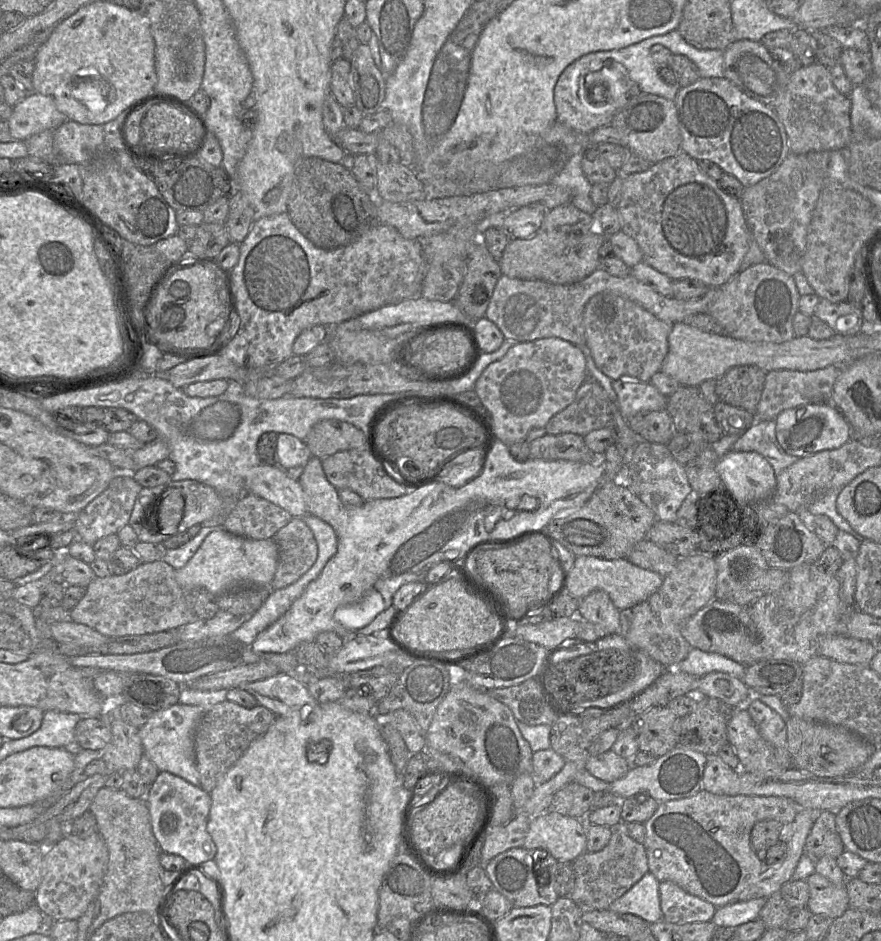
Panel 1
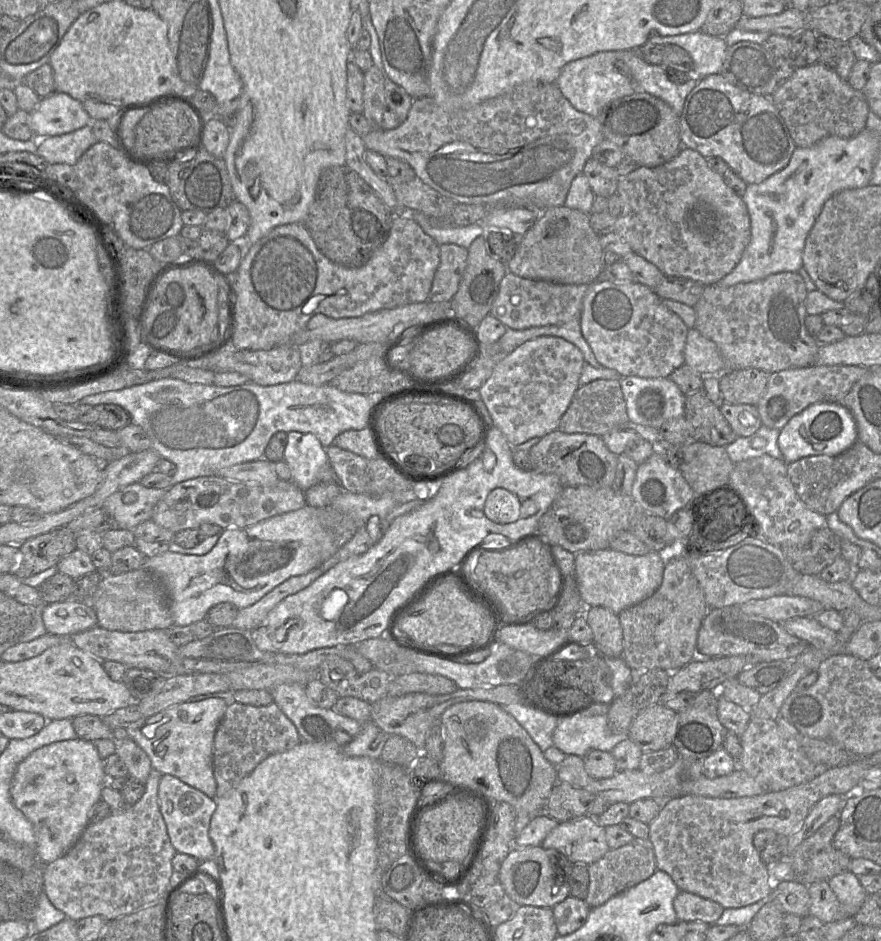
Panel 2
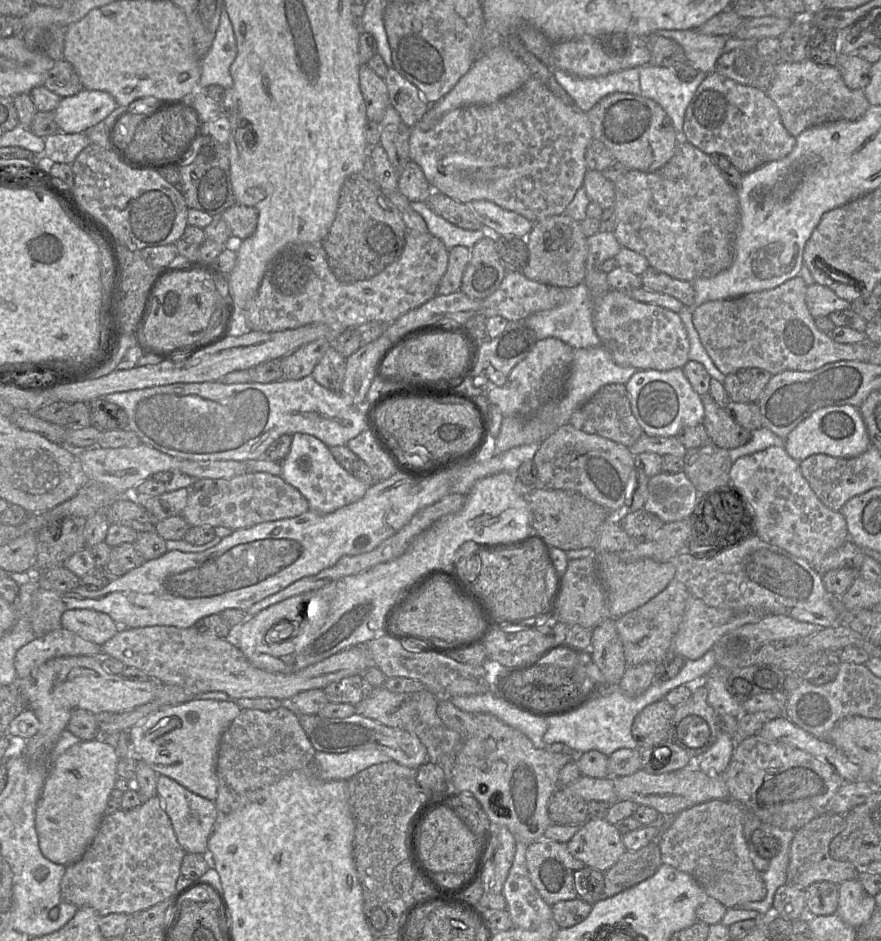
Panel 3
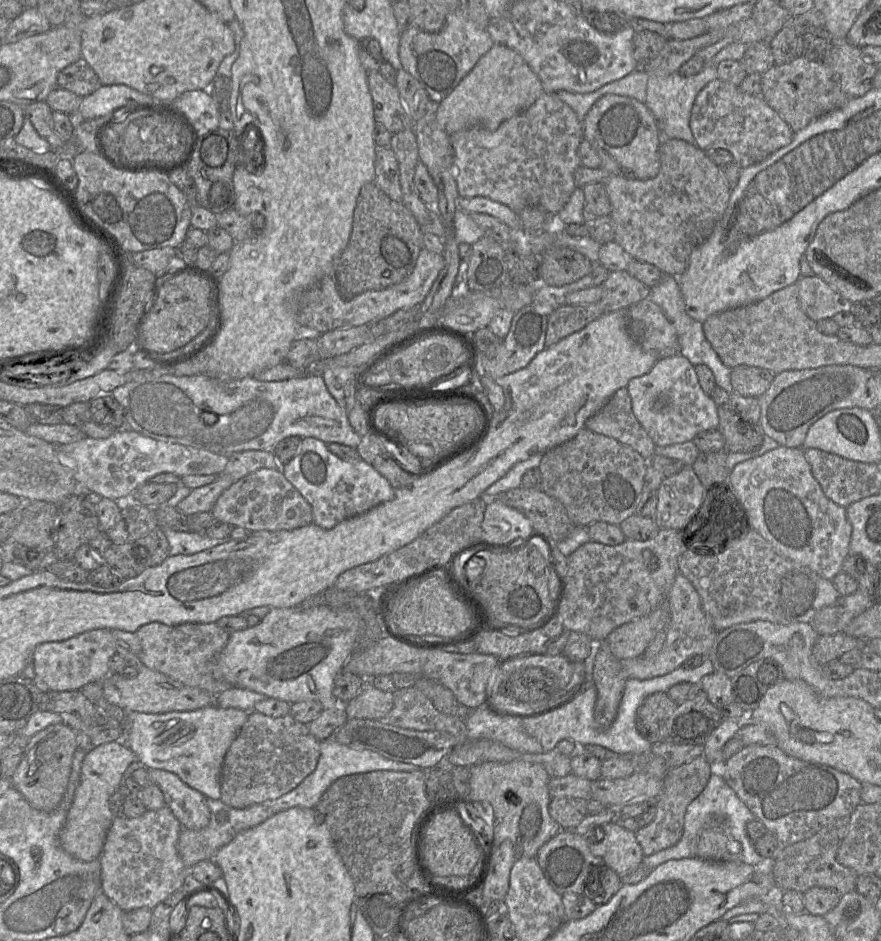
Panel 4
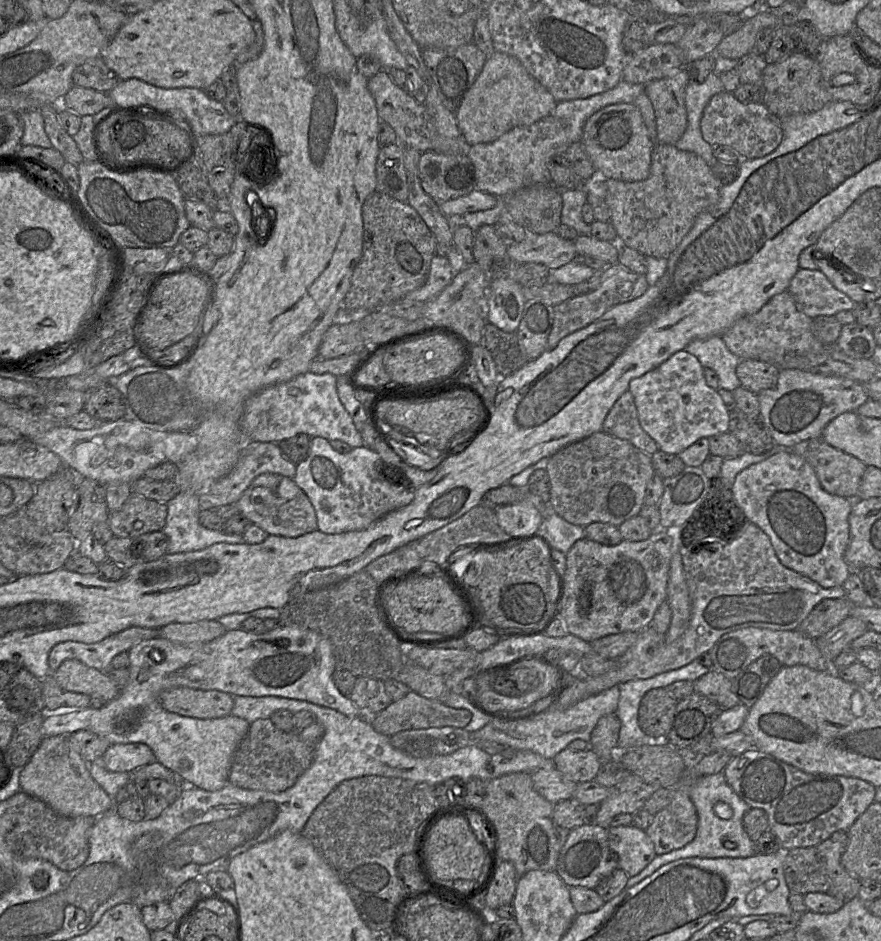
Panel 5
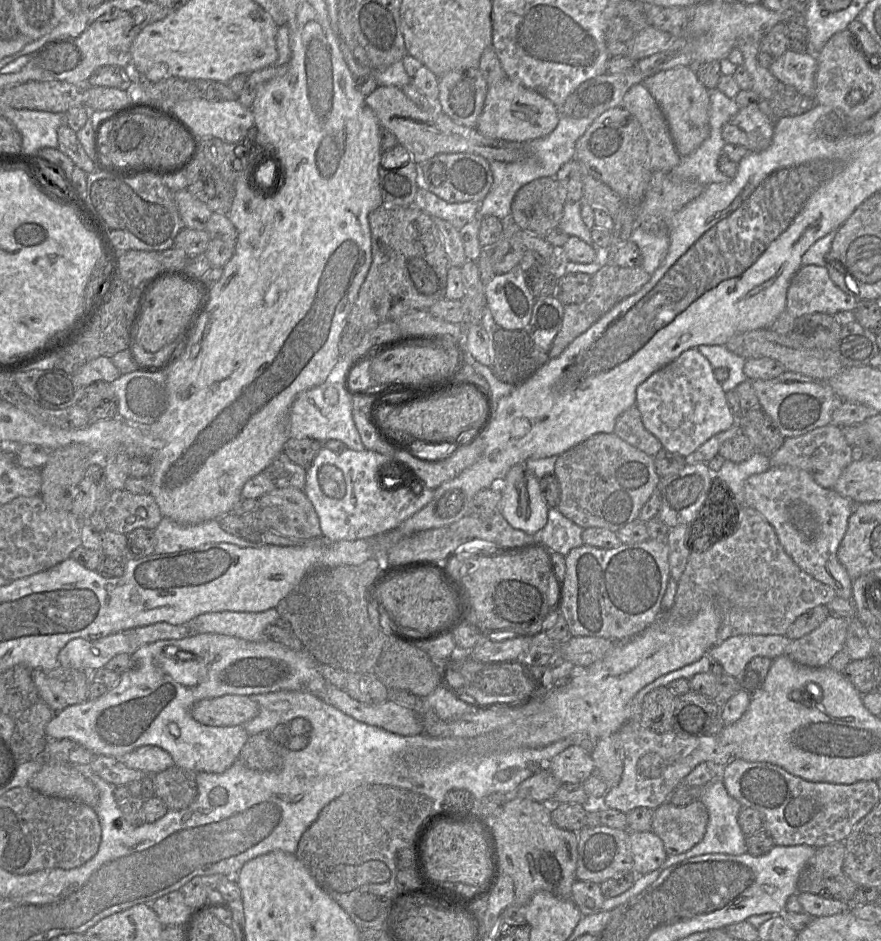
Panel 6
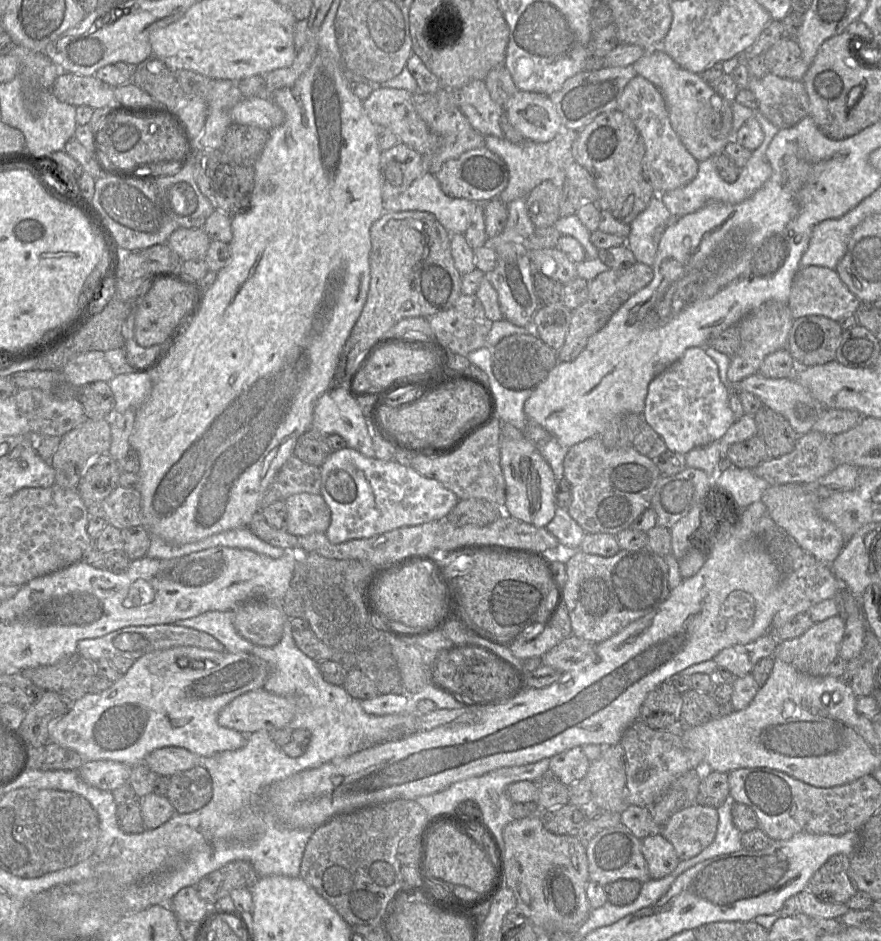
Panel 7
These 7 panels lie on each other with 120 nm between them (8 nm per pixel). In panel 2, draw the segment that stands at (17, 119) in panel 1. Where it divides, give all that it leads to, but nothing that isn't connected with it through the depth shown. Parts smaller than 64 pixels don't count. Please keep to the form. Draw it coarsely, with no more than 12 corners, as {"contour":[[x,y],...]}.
{"contour":[[62,92],[30,112],[37,140],[91,125],[82,103]]}

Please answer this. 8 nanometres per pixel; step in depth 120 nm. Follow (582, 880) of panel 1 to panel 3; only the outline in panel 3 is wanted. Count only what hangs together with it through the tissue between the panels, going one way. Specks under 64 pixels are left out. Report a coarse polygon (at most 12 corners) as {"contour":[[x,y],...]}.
{"contour":[[657,841],[627,850],[604,871],[600,900],[650,878],[661,864]]}

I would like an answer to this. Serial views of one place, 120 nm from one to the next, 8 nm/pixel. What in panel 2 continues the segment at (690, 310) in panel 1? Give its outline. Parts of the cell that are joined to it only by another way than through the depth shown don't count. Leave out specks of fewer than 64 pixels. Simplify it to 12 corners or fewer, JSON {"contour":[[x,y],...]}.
{"contour":[[507,271],[490,315],[507,328],[580,318],[588,284]]}

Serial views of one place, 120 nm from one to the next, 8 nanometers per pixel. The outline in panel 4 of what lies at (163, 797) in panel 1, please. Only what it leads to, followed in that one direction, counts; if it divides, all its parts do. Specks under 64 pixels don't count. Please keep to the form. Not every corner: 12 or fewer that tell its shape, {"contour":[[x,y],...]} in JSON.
{"contour":[[148,769],[184,829],[210,821],[207,798],[176,774]]}

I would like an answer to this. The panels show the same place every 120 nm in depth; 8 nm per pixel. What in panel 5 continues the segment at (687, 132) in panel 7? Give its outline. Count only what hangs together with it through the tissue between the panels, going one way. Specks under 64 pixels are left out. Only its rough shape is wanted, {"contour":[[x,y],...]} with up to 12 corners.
{"contour":[[684,66],[645,85],[658,143],[675,145],[687,127]]}

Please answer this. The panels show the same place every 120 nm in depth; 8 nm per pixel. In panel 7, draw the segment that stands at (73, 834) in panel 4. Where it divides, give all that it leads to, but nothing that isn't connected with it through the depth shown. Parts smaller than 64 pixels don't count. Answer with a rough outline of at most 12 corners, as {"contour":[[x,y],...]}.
{"contour":[[167,746],[149,753],[144,764],[170,777],[199,766],[185,748]]}

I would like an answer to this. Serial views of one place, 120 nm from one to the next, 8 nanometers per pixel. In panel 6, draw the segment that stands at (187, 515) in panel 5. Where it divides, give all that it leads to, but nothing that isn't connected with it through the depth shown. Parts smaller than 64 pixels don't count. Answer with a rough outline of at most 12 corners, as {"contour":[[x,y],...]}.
{"contour":[[163,517],[154,530],[155,554],[206,543],[264,545],[225,532],[218,520],[183,525]]}

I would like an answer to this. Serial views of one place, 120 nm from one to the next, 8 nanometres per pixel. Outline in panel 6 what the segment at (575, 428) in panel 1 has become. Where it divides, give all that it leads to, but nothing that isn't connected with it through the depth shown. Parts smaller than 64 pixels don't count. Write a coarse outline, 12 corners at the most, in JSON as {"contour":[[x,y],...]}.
{"contour":[[636,405],[617,417],[613,433],[651,457],[663,448]]}

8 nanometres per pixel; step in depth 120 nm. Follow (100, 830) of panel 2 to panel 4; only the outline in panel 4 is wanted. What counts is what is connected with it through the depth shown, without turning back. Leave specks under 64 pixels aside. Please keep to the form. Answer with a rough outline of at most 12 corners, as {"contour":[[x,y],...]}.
{"contour":[[166,805],[116,815],[99,856],[101,892],[153,909],[190,873]]}

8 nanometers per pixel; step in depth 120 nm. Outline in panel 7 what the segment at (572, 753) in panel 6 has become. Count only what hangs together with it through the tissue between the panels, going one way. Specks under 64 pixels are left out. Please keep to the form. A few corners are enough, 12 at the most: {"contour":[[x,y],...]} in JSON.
{"contour":[[581,747],[551,757],[549,770],[570,786],[590,763]]}

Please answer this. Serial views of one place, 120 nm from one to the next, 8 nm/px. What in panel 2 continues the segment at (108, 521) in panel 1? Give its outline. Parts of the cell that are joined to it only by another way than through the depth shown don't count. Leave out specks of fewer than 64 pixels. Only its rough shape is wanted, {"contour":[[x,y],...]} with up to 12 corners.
{"contour":[[129,484],[102,508],[112,527],[134,530],[152,518],[166,489]]}

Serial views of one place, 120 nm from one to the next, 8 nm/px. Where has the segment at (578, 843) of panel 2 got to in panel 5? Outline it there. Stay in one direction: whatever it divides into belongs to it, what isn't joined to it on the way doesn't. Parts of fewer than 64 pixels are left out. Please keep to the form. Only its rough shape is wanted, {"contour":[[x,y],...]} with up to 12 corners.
{"contour":[[607,827],[618,867],[629,878],[656,856],[645,831]]}

